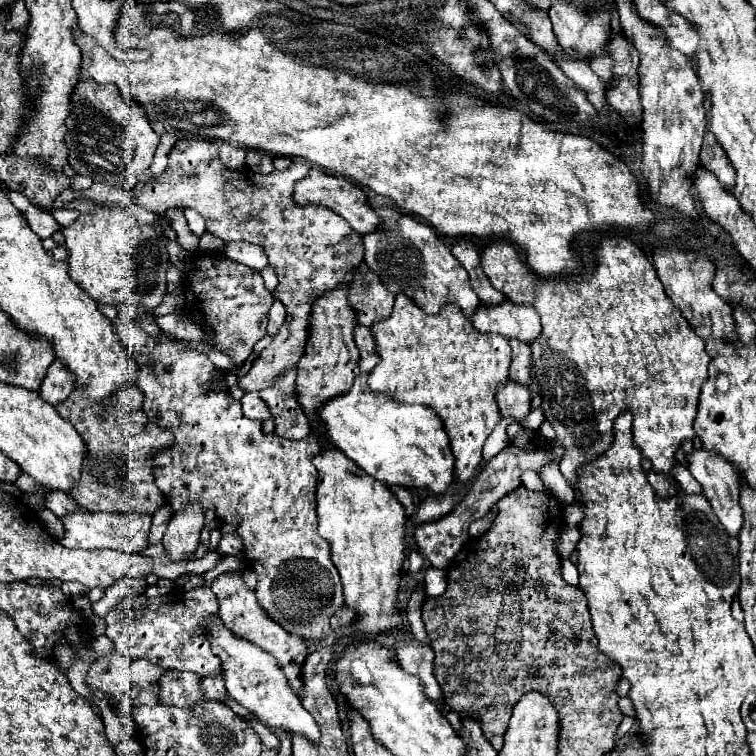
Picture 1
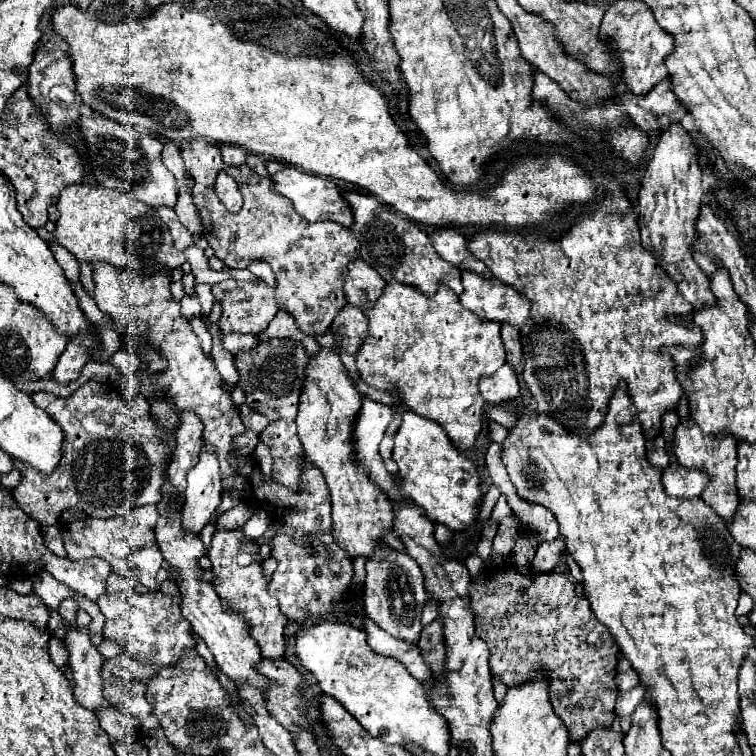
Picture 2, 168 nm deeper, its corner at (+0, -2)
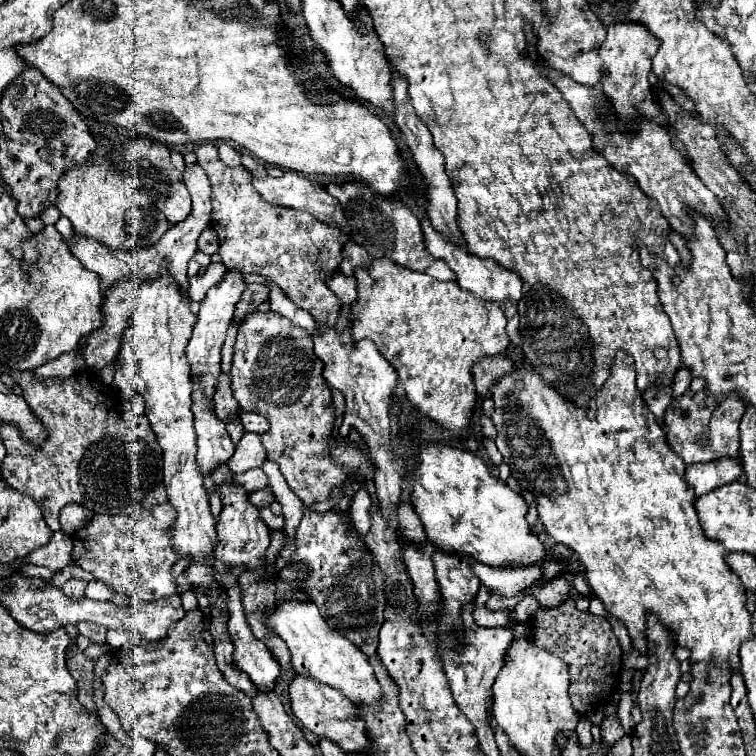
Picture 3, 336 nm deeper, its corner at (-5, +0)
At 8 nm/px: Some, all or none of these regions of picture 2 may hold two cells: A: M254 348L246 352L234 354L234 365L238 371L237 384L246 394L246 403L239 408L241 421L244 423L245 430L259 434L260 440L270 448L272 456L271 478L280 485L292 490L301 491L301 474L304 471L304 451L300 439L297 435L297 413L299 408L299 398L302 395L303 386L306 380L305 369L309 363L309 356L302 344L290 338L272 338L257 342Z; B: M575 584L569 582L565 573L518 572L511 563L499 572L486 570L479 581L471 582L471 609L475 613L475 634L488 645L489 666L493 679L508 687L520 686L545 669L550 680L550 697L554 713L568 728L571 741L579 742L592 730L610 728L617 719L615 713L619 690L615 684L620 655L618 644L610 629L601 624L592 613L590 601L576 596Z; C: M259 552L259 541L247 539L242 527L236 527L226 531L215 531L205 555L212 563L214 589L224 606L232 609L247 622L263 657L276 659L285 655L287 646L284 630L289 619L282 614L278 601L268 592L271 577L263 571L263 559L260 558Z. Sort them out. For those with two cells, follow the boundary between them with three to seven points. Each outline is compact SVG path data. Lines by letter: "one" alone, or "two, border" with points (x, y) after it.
A: two, border (245, 403), (255, 411), (259, 411), (268, 422), (266, 427), (258, 433)
B: one
C: one

